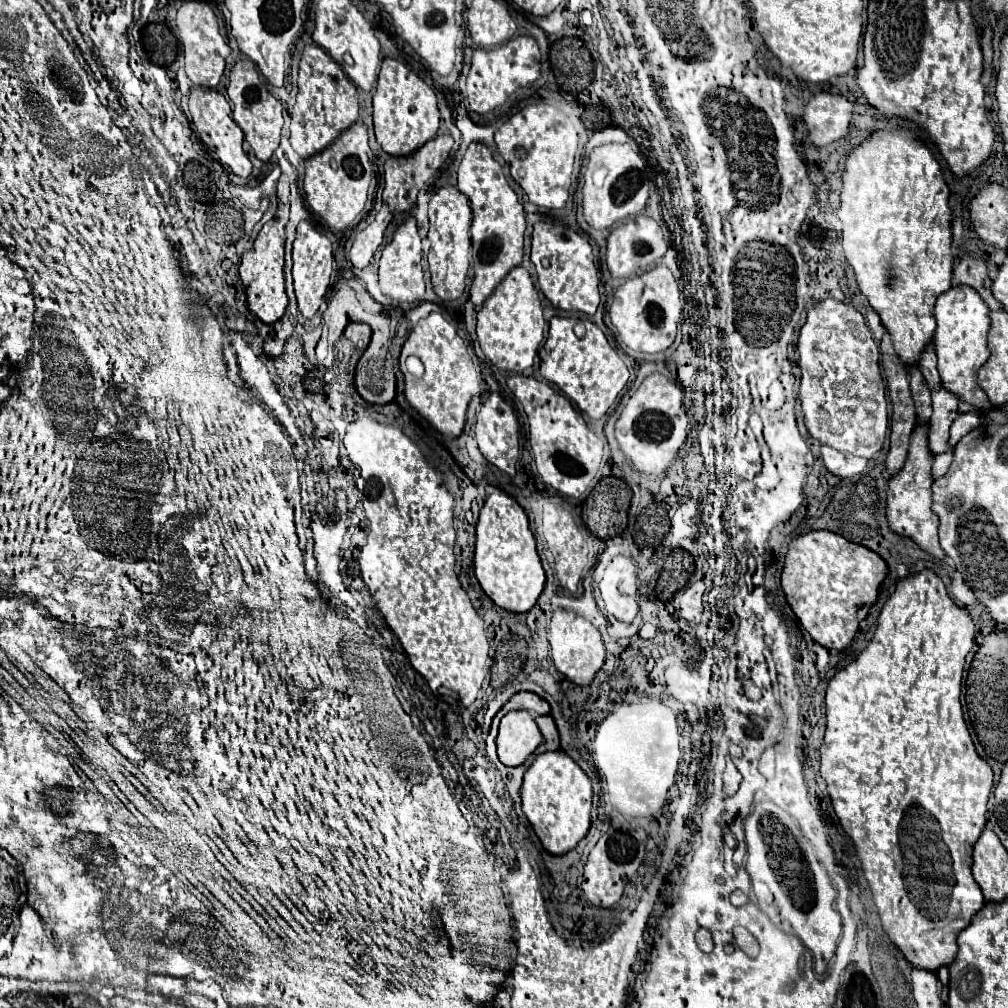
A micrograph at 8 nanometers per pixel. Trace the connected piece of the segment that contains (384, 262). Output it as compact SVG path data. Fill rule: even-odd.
M407 218L393 234L391 242L383 248L381 260L379 260L379 288L385 296L389 296L395 302L407 302L415 304L423 300L425 294L425 278L421 268L421 236L417 232L415 218Z

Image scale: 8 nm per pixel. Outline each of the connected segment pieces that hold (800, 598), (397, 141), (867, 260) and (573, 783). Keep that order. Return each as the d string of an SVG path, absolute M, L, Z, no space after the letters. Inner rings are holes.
M821 530L801 534L789 544L781 586L791 610L811 638L827 650L843 650L851 644L859 622L875 604L885 578L887 564L879 554L843 536Z
M383 58L373 96L373 122L381 148L391 156L407 156L437 136L439 108L435 92L399 60Z
M893 128L891 132L875 132L861 146L853 148L847 158L841 208L837 216L843 224L843 254L855 272L861 294L879 314L899 360L907 368L915 366L927 348L927 342L931 342L935 334L935 300L951 288L951 210L949 188L943 180L941 166L929 148L913 136L913 132L899 128Z
M543 752L523 776L521 802L527 820L551 854L565 854L585 838L591 826L591 780L565 752Z

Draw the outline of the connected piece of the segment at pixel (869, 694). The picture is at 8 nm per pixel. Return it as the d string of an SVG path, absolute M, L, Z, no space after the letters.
M923 570L921 574L911 574L903 580L899 580L893 596L887 600L887 604L881 610L879 616L879 626L875 630L873 640L867 644L867 648L853 660L849 666L839 670L829 686L827 686L827 732L823 738L823 744L819 748L821 752L821 768L819 774L827 784L827 792L833 804L833 810L839 818L841 828L845 834L853 840L855 854L861 862L863 876L871 888L875 906L879 910L881 926L885 934L891 938L891 942L905 954L907 962L913 968L927 970L927 972L937 972L943 966L949 966L955 956L957 956L957 934L967 928L973 920L973 916L983 908L985 898L977 886L977 882L971 876L971 852L973 846L977 844L985 822L987 822L987 800L991 794L993 786L993 772L989 764L977 756L975 746L971 742L967 724L963 720L961 712L961 676L963 676L963 664L967 652L973 648L973 638L975 638L975 626L971 622L971 616L953 604L953 600L945 592L945 584L937 574L931 570Z

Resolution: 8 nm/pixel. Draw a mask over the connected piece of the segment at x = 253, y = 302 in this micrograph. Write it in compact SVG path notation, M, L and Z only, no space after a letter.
M281 206L277 210L277 214L267 224L263 224L253 248L241 256L239 276L241 276L245 292L247 292L247 306L265 324L273 324L279 318L283 318L285 308L287 308L285 278L283 278L283 244L285 244L287 214L289 214L287 206Z

